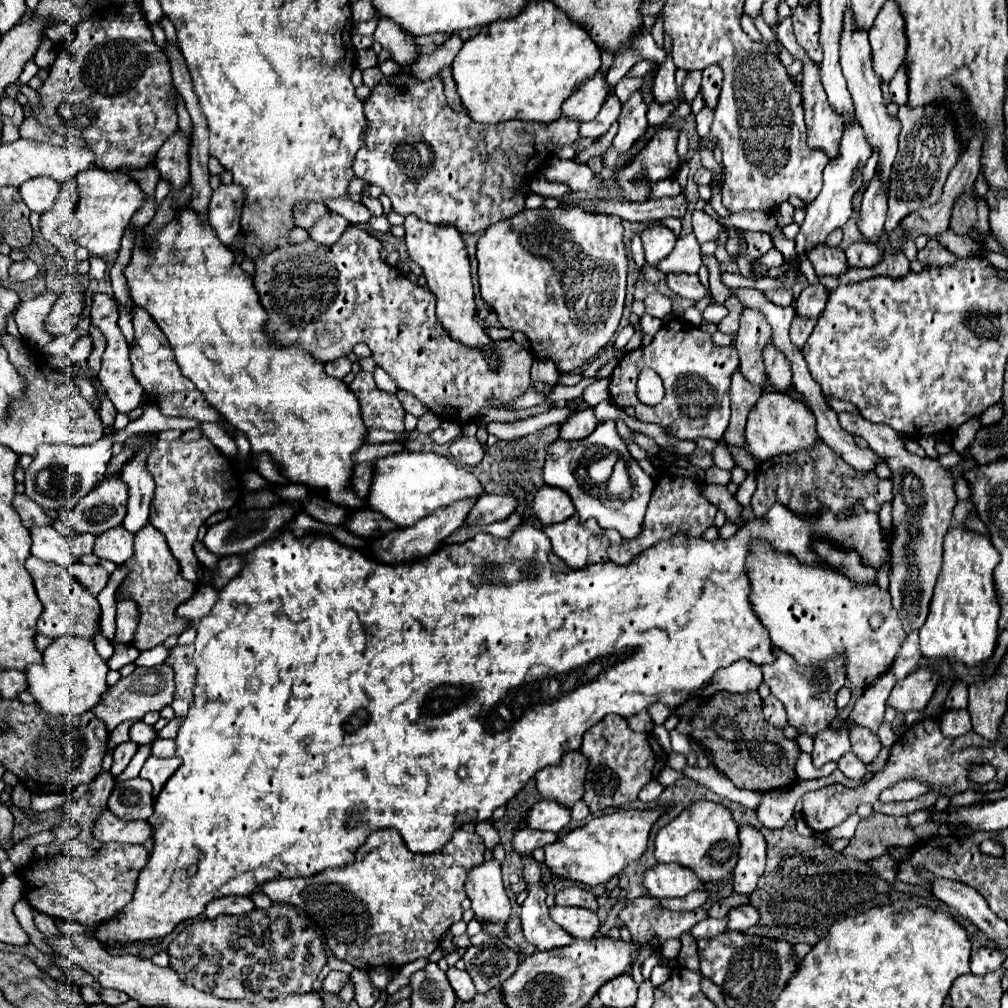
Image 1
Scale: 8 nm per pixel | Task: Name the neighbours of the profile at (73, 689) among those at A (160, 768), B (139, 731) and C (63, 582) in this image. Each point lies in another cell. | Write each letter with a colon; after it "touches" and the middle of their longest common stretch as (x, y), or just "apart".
A: apart
B: apart
C: touches (73, 635)

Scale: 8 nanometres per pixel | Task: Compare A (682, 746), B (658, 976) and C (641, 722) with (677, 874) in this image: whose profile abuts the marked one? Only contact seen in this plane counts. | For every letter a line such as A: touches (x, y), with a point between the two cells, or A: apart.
A: apart
B: apart
C: apart

